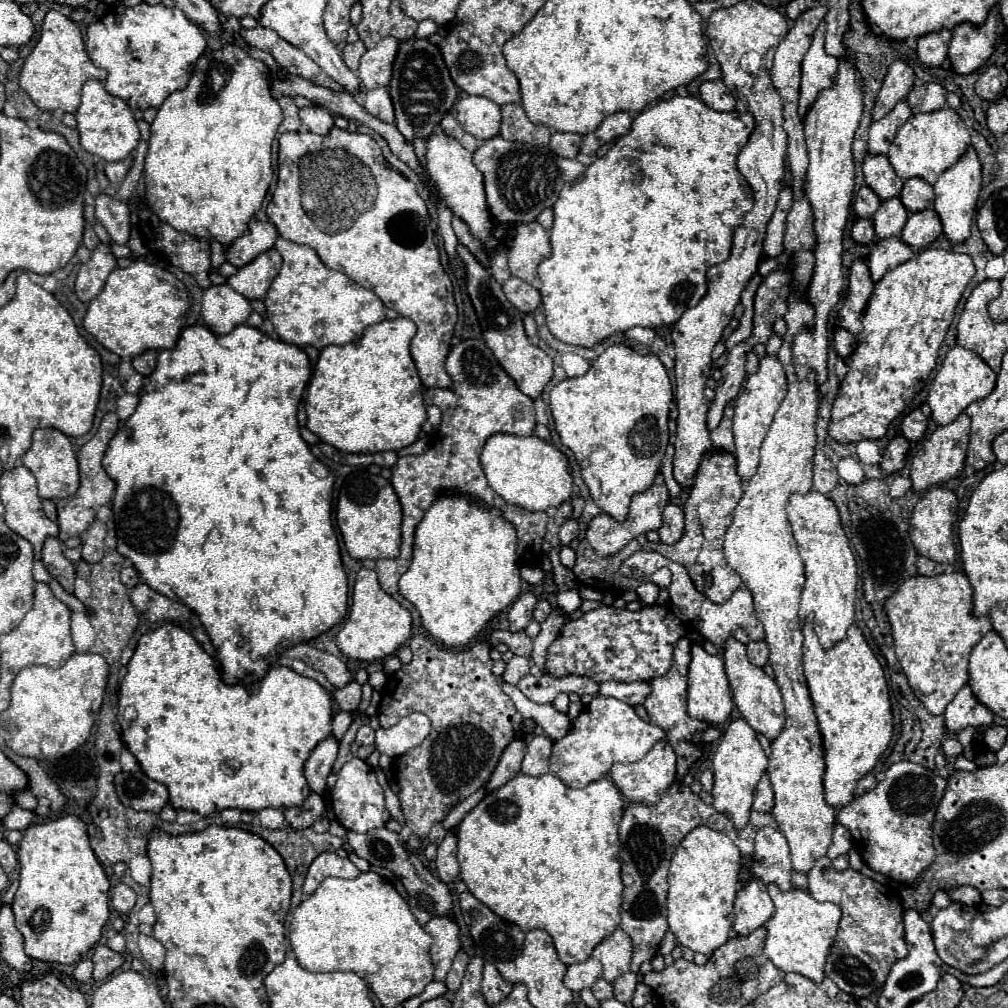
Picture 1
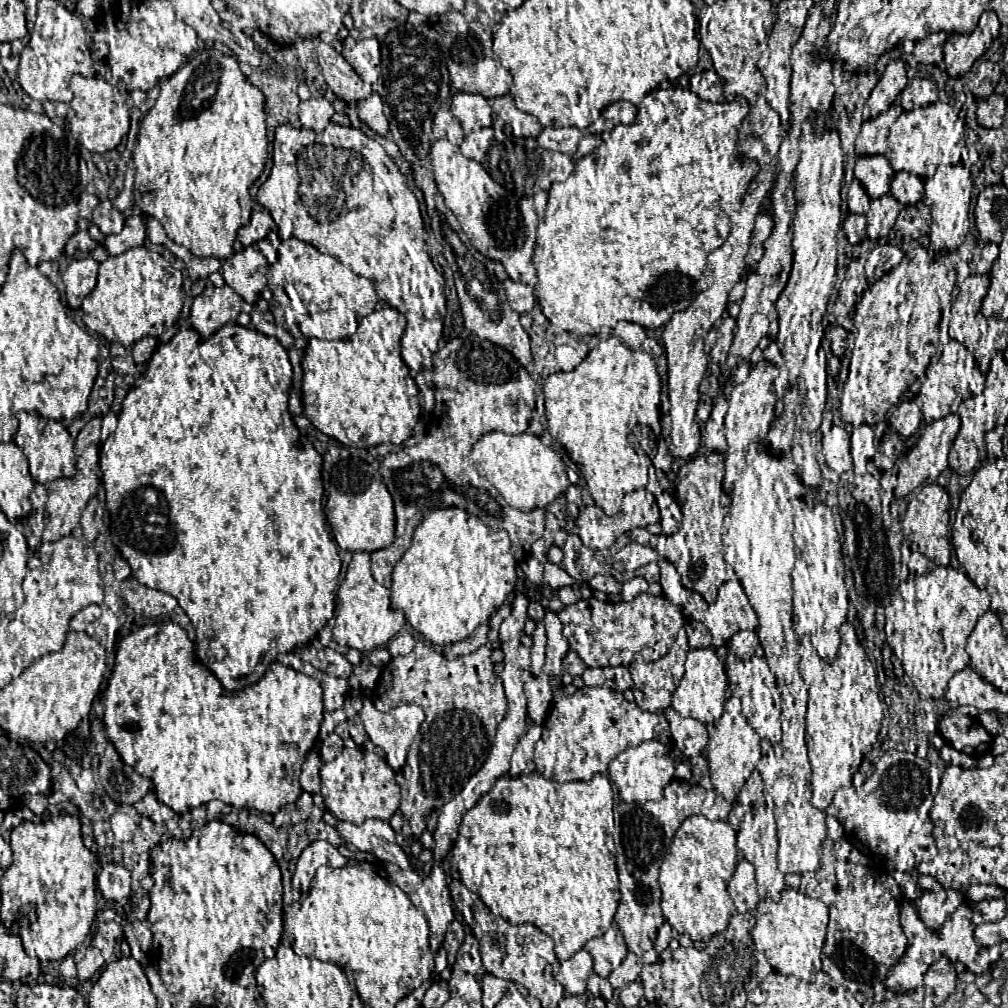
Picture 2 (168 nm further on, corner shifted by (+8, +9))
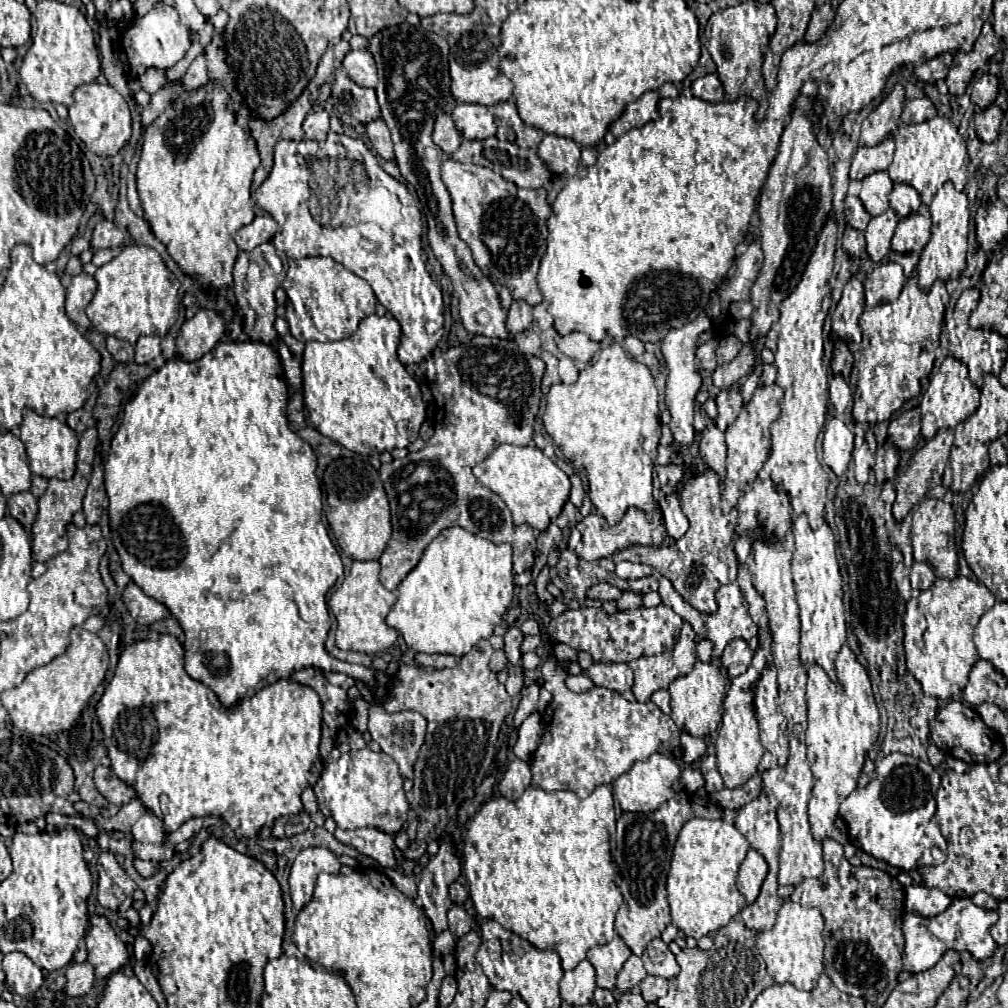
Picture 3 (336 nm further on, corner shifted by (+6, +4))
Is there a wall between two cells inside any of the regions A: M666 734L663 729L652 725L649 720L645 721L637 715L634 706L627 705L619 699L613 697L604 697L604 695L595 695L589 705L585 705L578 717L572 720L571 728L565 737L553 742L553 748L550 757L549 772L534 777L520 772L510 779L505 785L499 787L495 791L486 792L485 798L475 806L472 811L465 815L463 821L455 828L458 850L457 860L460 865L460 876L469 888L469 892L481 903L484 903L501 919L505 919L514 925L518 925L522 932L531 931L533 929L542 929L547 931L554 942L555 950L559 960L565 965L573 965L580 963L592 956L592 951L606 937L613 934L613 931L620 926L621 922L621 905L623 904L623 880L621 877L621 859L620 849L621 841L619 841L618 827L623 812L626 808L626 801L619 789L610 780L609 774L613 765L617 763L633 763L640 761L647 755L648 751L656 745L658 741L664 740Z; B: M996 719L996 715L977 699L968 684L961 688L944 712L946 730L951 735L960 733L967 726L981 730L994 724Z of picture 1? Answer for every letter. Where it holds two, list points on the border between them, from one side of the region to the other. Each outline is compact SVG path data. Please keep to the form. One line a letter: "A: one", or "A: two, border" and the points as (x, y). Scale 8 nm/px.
A: two, border (549, 772), (572, 787), (582, 787), (592, 780), (608, 777)
B: one

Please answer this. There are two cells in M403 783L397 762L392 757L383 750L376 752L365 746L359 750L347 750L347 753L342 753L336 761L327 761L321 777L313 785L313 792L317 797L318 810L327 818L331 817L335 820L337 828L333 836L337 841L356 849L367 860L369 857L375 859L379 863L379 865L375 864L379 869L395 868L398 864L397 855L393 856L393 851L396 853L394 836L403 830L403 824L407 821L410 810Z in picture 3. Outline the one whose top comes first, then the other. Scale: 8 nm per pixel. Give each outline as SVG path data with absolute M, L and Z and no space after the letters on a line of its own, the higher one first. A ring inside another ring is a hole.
M365 746L359 750L347 750L336 761L327 761L321 777L313 785L313 792L318 810L334 819L337 828L369 827L396 836L403 830L410 810L403 783L397 762L392 757L383 750L376 752Z
M364 827L360 829L344 830L336 828L333 836L343 845L349 845L363 854L367 860L375 859L379 869L395 868L397 855L394 846L394 836L379 831L379 829Z

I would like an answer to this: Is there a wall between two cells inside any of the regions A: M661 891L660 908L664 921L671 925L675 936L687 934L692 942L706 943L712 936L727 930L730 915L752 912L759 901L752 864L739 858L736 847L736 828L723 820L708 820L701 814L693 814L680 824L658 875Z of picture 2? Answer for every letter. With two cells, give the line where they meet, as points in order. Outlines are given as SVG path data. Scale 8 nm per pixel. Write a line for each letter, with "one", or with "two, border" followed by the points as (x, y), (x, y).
A: two, border (739, 858), (726, 882), (728, 897), (736, 912)

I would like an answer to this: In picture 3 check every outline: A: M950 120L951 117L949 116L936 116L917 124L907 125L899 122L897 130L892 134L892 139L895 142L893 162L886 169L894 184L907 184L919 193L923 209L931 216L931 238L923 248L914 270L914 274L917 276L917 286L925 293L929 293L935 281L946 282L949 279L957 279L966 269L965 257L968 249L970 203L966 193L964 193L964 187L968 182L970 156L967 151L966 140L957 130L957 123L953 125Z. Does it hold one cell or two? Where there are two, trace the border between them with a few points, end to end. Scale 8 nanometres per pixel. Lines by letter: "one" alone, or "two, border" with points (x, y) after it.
A: two, border (963, 192), (958, 191), (948, 181), (932, 197), (928, 211)

